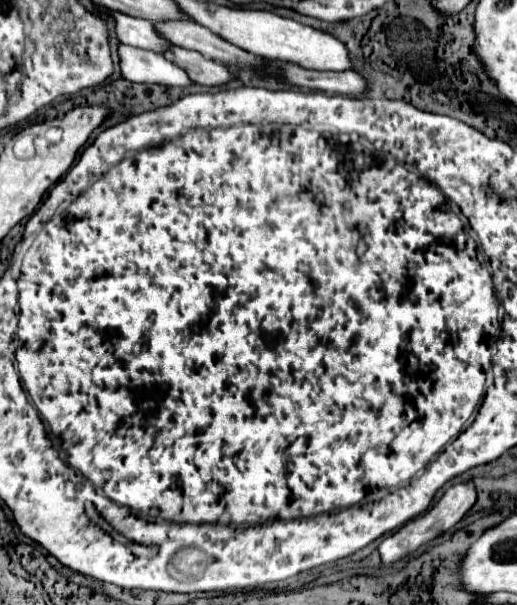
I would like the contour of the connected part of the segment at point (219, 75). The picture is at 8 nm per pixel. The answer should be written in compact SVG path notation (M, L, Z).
M170 45L168 47L168 59L178 65L180 69L184 69L188 73L188 77L194 83L200 85L224 85L228 81L234 79L232 73L228 73L228 69L212 59L206 59L204 55L200 55L198 51L190 51L190 49L182 49L178 45Z

